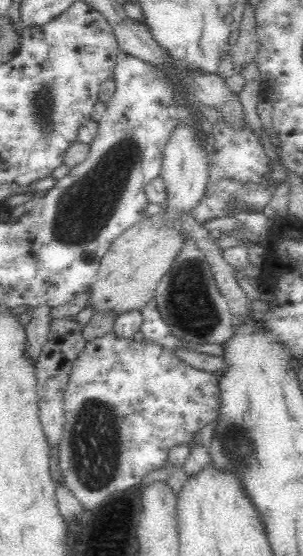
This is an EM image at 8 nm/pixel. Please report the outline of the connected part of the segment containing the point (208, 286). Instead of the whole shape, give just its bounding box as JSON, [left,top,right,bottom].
[154,238,237,346]

